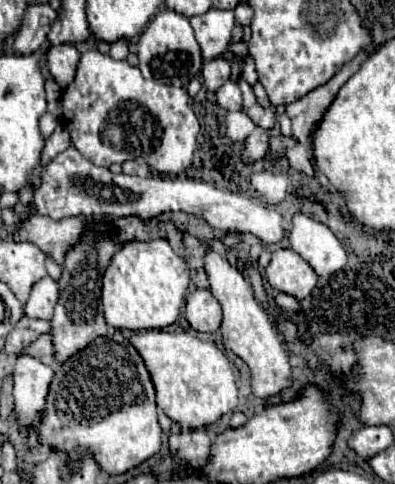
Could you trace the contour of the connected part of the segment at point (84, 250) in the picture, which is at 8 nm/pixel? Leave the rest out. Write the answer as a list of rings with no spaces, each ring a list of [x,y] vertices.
[[[102,218],[98,226],[92,226],[78,246],[74,246],[66,254],[66,264],[62,268],[60,284],[60,300],[56,304],[54,316],[52,316],[52,344],[54,344],[54,362],[64,364],[70,356],[84,350],[92,340],[98,336],[106,336],[108,326],[102,314],[102,302],[100,302],[100,288],[102,288],[102,274],[118,250],[118,246],[110,238],[110,224],[108,218]]]

